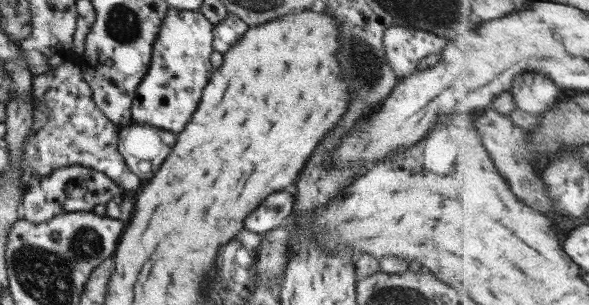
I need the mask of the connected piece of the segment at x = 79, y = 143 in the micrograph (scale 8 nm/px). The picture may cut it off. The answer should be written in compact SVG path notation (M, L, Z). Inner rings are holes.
M65 60L31 79L31 96L35 107L32 126L23 141L23 155L20 160L22 192L35 175L47 176L55 168L71 165L102 172L114 180L124 192L137 188L140 178L127 168L123 157L117 151L117 126L95 106L91 89L84 81L80 68Z

